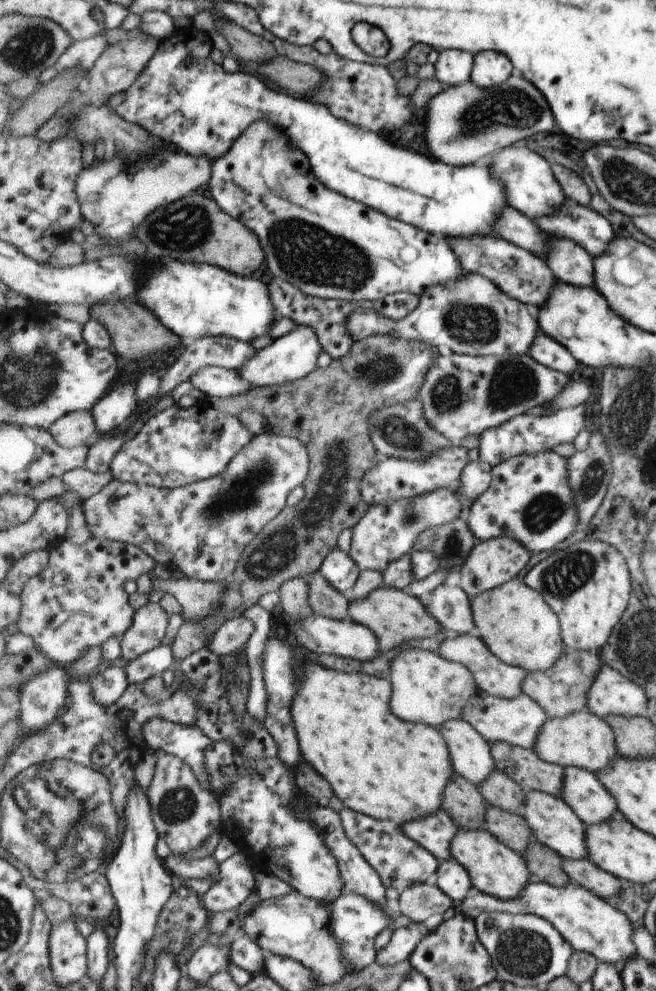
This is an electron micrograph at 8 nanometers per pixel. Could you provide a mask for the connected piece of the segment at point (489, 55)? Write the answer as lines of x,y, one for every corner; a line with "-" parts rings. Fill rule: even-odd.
478,52
474,55
472,81
483,88
491,88
505,82
515,74
514,64
499,52

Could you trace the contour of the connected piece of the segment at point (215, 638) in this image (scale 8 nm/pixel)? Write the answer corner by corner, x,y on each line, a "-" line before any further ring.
240,616
237,619
228,620
212,636
208,649
219,657
235,654
245,649
249,636
255,632
253,620

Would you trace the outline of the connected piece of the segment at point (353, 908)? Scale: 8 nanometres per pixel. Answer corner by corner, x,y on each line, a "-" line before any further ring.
357,892
343,893
332,904
329,930
333,932
333,936
337,940
343,942
343,947
347,954
345,962
349,962
347,966
351,968
351,973
360,972
367,968
367,966
377,963
377,956
379,954
376,950
377,936
383,930
393,927
393,918
391,918
390,912
385,912
379,904
373,904
373,900
369,900
367,896
357,894

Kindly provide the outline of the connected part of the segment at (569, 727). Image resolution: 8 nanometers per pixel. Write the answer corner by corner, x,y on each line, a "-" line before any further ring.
588,708
573,712
569,716
549,717
547,724
541,729
535,749
546,761
564,767
578,766
595,773
608,767
619,756
612,725

